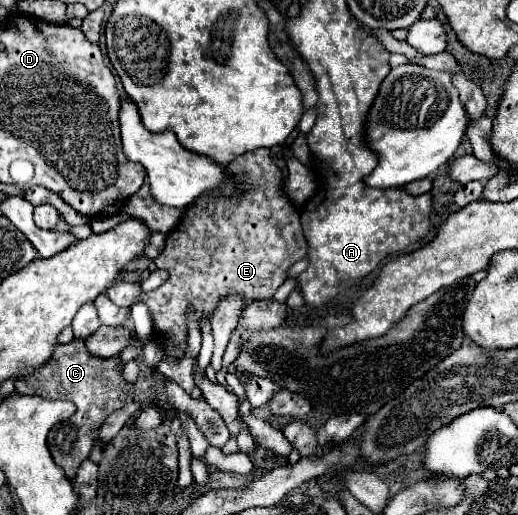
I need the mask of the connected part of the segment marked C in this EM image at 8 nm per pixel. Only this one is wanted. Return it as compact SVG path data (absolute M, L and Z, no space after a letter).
M72 339L66 345L58 345L52 359L36 373L16 381L16 393L40 395L44 399L68 399L76 405L74 415L62 423L56 423L48 435L48 449L54 457L54 463L66 471L70 481L74 481L80 463L90 455L94 447L96 429L110 413L134 399L134 385L124 379L122 367L124 363L120 361L120 355L108 359L94 357L86 349L84 339Z

